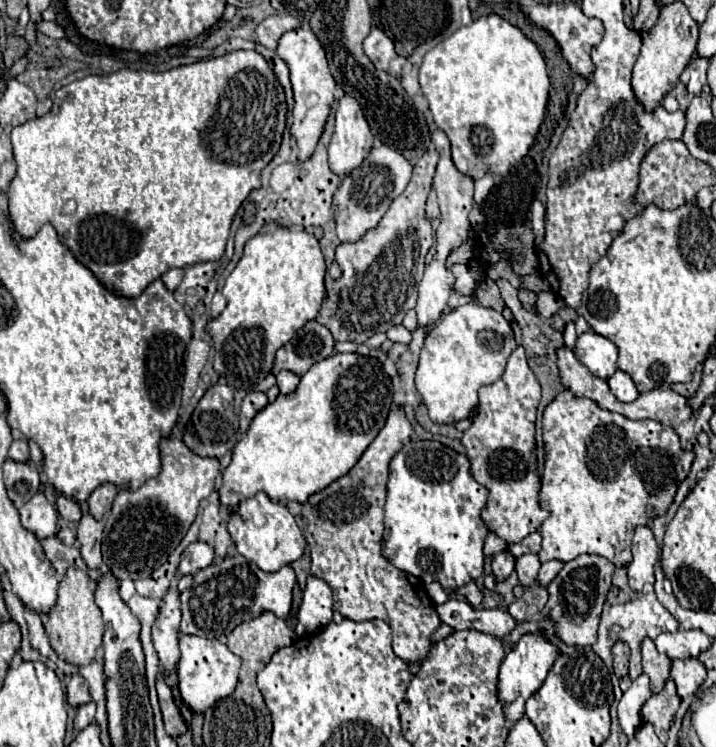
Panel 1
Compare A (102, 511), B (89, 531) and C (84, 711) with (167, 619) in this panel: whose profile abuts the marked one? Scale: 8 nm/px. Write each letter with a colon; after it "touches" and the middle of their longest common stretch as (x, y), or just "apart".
A: apart
B: apart
C: apart

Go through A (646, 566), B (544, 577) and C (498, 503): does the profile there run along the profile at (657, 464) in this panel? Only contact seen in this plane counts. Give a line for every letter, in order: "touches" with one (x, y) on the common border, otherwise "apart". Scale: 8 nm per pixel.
A: touches (630, 542)
B: touches (553, 559)
C: touches (540, 505)

